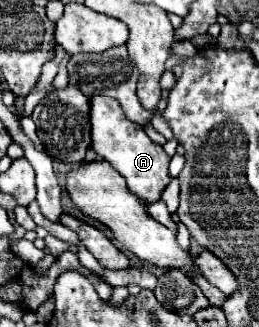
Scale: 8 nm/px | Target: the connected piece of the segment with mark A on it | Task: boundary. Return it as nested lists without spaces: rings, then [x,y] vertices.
[[[92,95],[90,97],[90,135],[92,135],[92,149],[106,159],[118,173],[124,175],[128,189],[142,201],[150,203],[160,199],[162,189],[168,185],[168,163],[170,157],[162,149],[162,145],[154,143],[142,127],[130,123],[130,119],[122,113],[118,101],[106,95]]]

